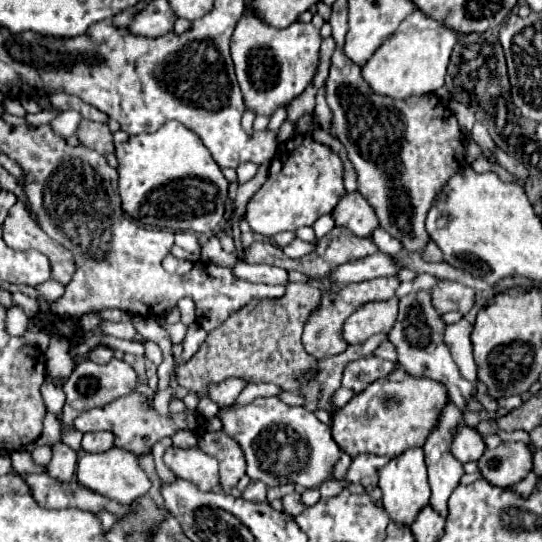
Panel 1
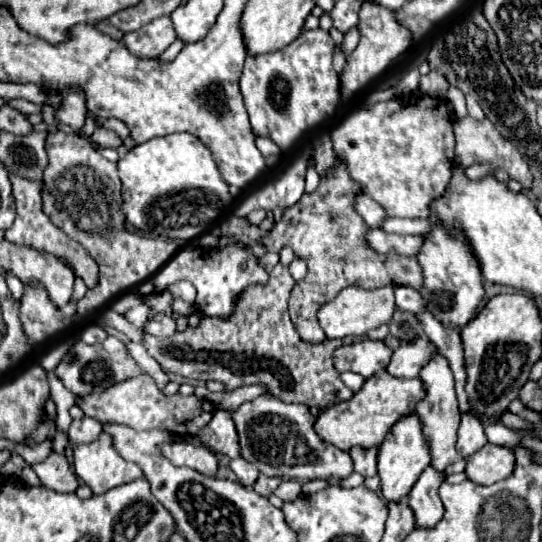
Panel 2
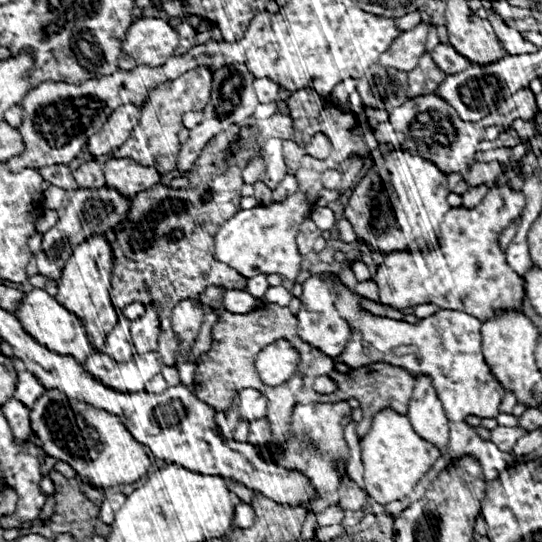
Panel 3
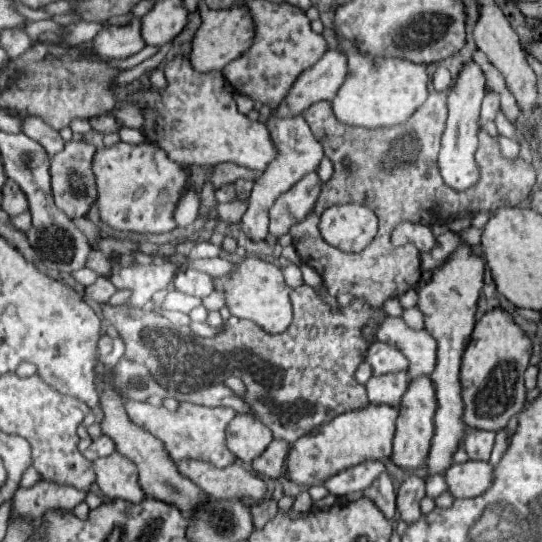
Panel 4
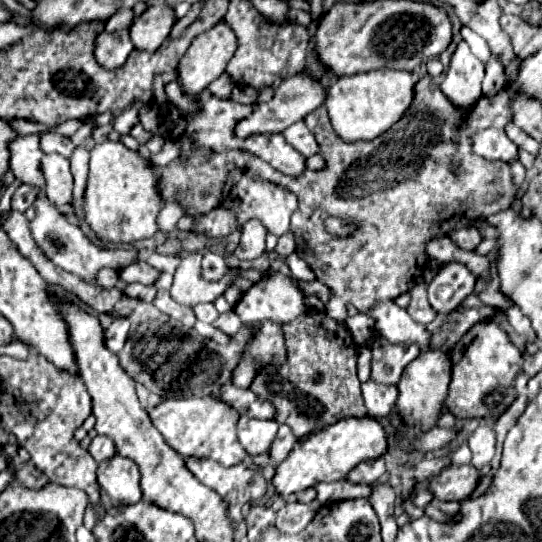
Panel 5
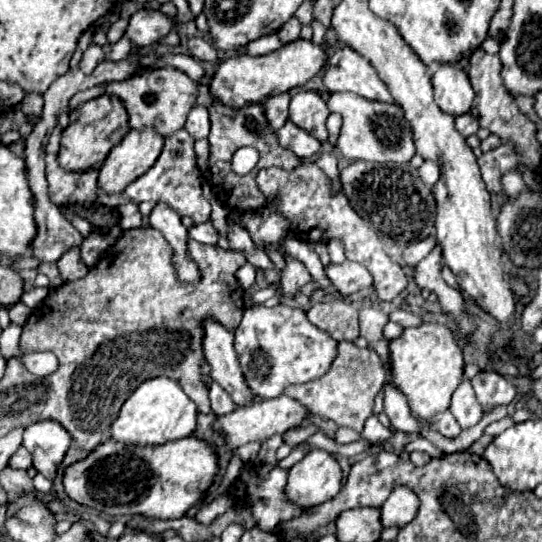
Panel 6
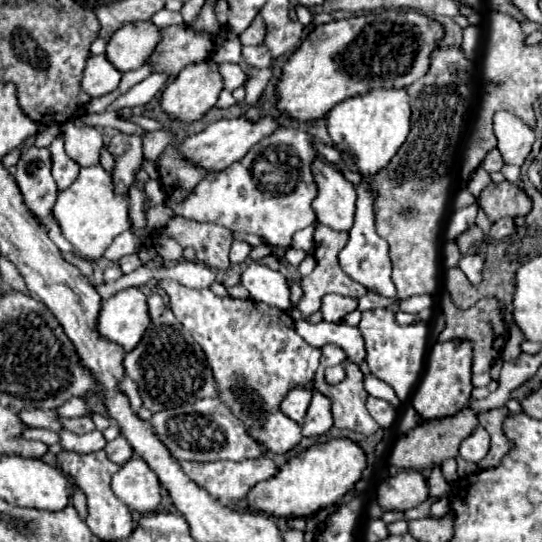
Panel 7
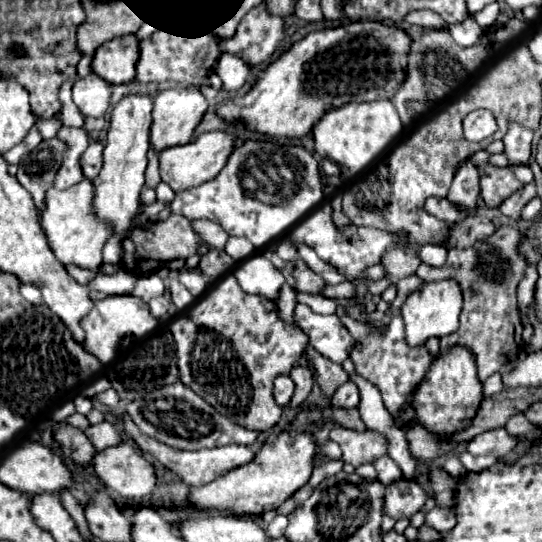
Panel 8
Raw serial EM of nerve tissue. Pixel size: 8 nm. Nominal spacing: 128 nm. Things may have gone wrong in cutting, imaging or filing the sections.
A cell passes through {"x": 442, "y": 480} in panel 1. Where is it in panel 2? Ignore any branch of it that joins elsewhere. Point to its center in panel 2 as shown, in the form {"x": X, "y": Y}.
{"x": 439, "y": 410}

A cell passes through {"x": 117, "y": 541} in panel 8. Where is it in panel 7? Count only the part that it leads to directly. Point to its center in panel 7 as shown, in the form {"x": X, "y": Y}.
{"x": 109, "y": 518}

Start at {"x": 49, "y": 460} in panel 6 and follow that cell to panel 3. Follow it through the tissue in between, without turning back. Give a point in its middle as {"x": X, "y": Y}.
{"x": 177, "y": 427}

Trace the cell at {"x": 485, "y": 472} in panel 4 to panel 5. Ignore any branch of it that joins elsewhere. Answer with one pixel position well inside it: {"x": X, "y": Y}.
{"x": 456, "y": 484}

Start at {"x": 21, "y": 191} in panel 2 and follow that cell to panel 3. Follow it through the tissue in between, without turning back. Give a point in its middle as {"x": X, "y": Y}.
{"x": 426, "y": 78}

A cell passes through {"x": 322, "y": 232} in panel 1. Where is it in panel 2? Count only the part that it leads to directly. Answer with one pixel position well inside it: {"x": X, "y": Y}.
{"x": 312, "y": 178}

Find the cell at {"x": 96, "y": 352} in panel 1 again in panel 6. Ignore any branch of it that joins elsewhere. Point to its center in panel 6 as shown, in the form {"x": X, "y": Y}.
{"x": 412, "y": 254}

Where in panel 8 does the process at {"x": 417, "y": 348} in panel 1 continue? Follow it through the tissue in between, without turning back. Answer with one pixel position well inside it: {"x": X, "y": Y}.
{"x": 348, "y": 395}

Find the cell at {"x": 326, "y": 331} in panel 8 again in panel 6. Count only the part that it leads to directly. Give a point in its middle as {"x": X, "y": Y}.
{"x": 243, "y": 159}

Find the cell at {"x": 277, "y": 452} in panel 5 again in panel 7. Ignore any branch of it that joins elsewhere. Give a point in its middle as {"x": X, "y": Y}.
{"x": 320, "y": 419}

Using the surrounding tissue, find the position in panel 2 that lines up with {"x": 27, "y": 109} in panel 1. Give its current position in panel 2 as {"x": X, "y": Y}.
{"x": 33, "y": 116}

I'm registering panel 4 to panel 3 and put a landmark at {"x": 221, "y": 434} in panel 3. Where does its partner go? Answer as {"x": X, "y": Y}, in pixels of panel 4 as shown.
{"x": 440, "y": 248}

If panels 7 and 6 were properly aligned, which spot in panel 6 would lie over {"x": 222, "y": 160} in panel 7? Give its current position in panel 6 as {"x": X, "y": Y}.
{"x": 309, "y": 394}

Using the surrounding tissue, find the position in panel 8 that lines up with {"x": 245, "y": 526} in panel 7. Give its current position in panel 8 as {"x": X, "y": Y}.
{"x": 226, "y": 516}

